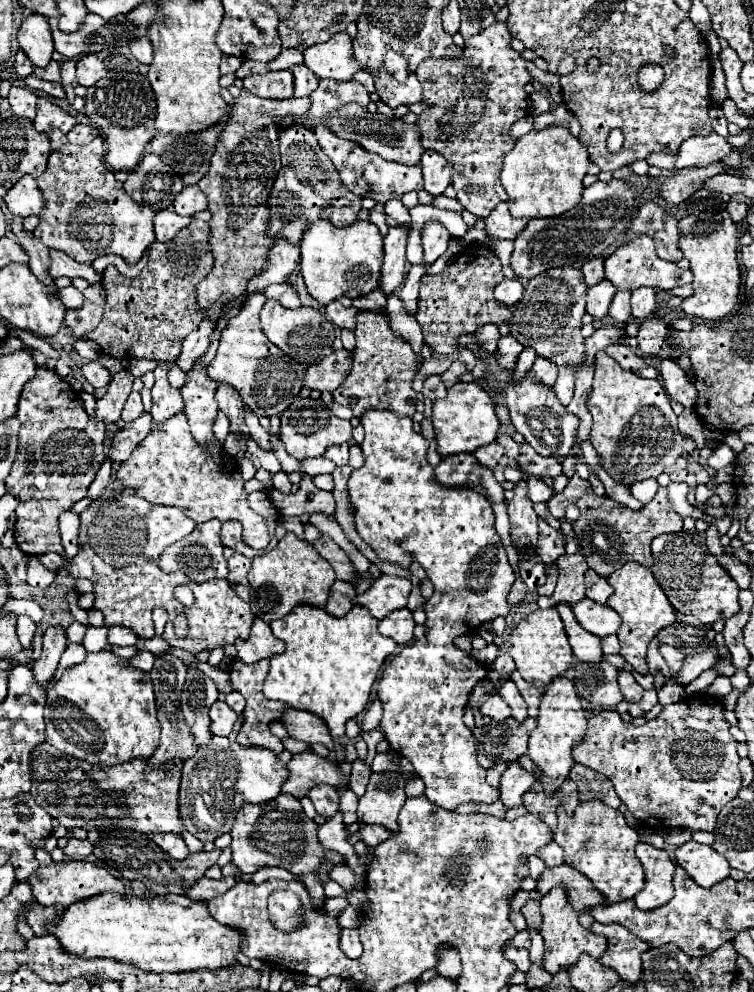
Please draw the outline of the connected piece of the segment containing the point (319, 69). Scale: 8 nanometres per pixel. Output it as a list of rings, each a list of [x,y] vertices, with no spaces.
[[[335,33],[327,43],[307,47],[303,55],[305,55],[305,65],[319,79],[349,81],[353,73],[361,69],[359,61],[353,57],[351,37],[347,33]]]

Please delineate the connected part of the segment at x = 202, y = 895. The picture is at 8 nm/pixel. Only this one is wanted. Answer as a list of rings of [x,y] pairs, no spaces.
[[[203,877],[203,879],[199,879],[199,883],[189,887],[185,891],[185,895],[189,899],[193,899],[193,901],[207,901],[207,899],[211,899],[215,895],[221,895],[221,893],[229,891],[233,885],[235,885],[235,877],[223,877],[219,881],[211,881],[211,879]]]

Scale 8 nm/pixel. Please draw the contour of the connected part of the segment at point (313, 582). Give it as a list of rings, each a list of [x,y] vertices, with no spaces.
[[[287,533],[275,549],[253,559],[253,567],[247,579],[251,585],[251,613],[269,623],[281,619],[297,605],[325,607],[335,573],[333,567],[315,551],[315,547],[311,547],[311,543],[301,541],[293,533]]]

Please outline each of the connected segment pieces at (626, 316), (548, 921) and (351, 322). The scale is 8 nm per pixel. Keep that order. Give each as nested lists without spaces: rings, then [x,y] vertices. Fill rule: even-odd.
[[[617,291],[613,297],[613,303],[609,307],[609,315],[619,321],[619,323],[627,323],[631,319],[631,307],[629,307],[629,299],[631,299],[631,291]]]
[[[553,887],[543,899],[541,899],[541,937],[545,943],[545,953],[543,953],[543,967],[545,971],[549,971],[551,975],[565,971],[569,967],[573,967],[579,961],[581,953],[593,955],[595,959],[599,959],[605,949],[607,949],[607,941],[601,935],[591,933],[589,929],[583,929],[577,921],[579,913],[571,907],[571,903],[567,903],[567,895],[563,895],[563,891],[559,891],[559,887]]]
[[[331,301],[325,307],[325,311],[327,311],[327,319],[333,321],[337,327],[355,331],[355,315],[357,315],[355,307],[343,307],[339,301]]]

